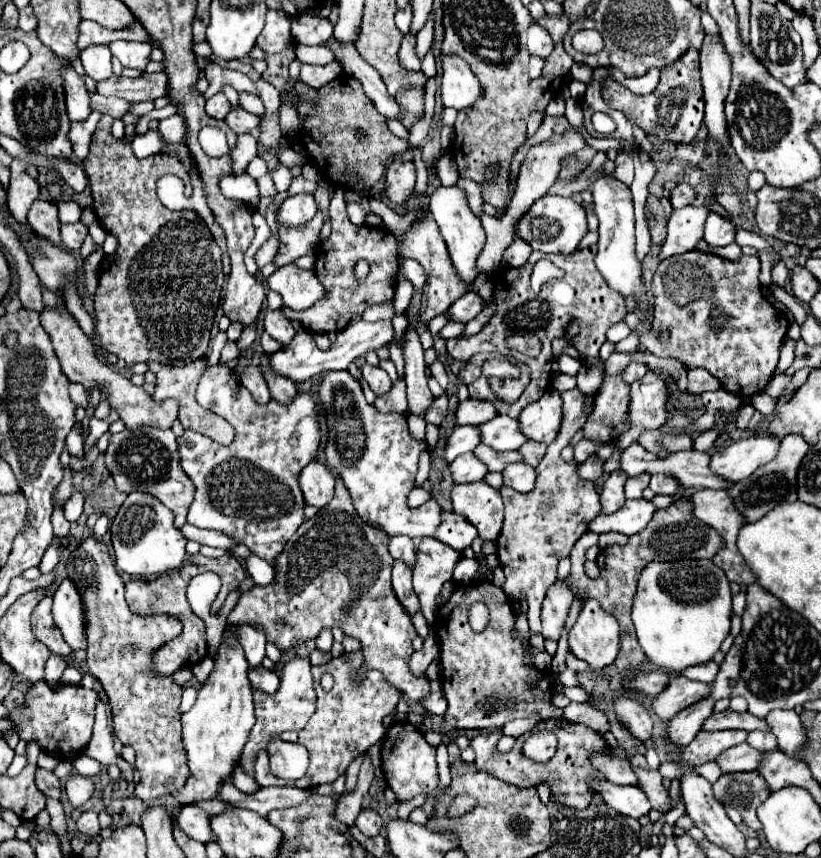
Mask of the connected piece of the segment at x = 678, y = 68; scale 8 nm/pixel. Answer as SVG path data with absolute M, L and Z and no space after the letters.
M699 50L685 52L675 64L667 64L661 68L661 80L651 94L637 96L631 90L623 88L623 84L615 82L611 76L605 78L605 86L601 88L603 100L621 110L631 124L639 126L643 132L655 138L673 140L673 142L693 142L701 124L703 124L703 88L699 84Z

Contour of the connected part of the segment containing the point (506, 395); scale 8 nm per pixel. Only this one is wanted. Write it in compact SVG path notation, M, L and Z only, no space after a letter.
M517 363L517 366L521 372L523 372L519 379L490 378L488 380L491 388L495 390L497 398L501 398L501 400L507 402L507 404L515 402L515 400L523 394L523 390L527 388L527 384L529 384L529 368L523 363Z

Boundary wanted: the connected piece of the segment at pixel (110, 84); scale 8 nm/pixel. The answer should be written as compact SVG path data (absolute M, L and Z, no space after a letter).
M143 72L139 78L111 76L109 80L103 80L97 84L97 92L103 96L125 98L129 102L155 100L155 98L169 94L167 74L165 72L153 72L153 74Z

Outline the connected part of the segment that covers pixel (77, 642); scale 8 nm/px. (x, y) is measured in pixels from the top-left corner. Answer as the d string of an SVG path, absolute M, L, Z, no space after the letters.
M65 578L55 596L53 596L53 618L65 638L65 642L77 652L87 650L87 632L85 632L85 616L83 616L83 600L75 582Z

